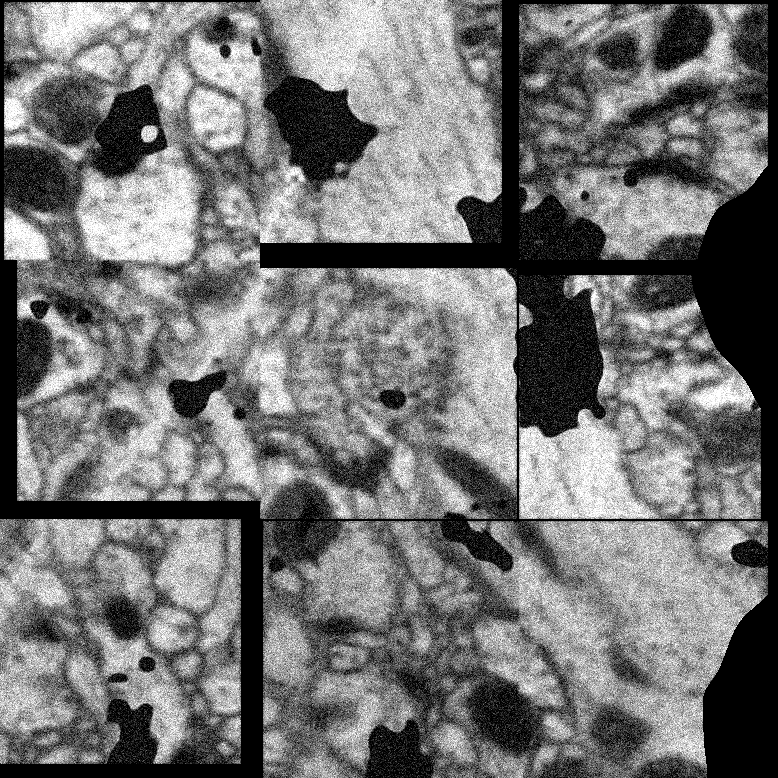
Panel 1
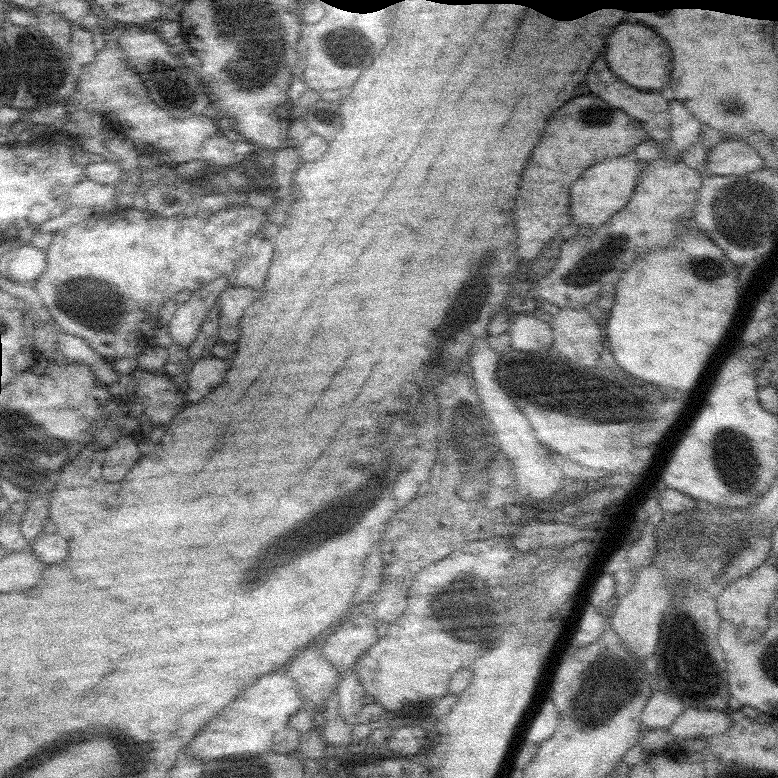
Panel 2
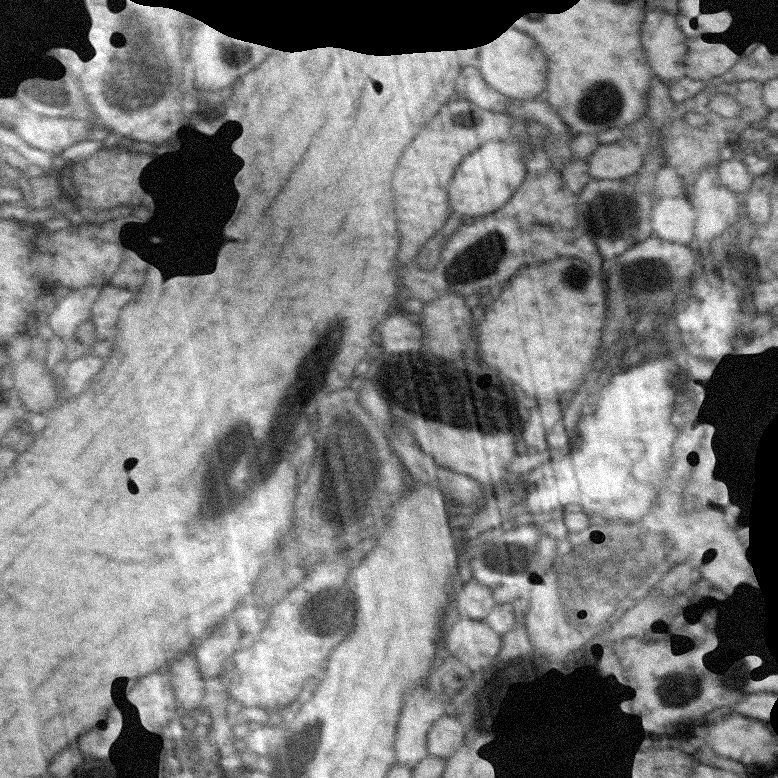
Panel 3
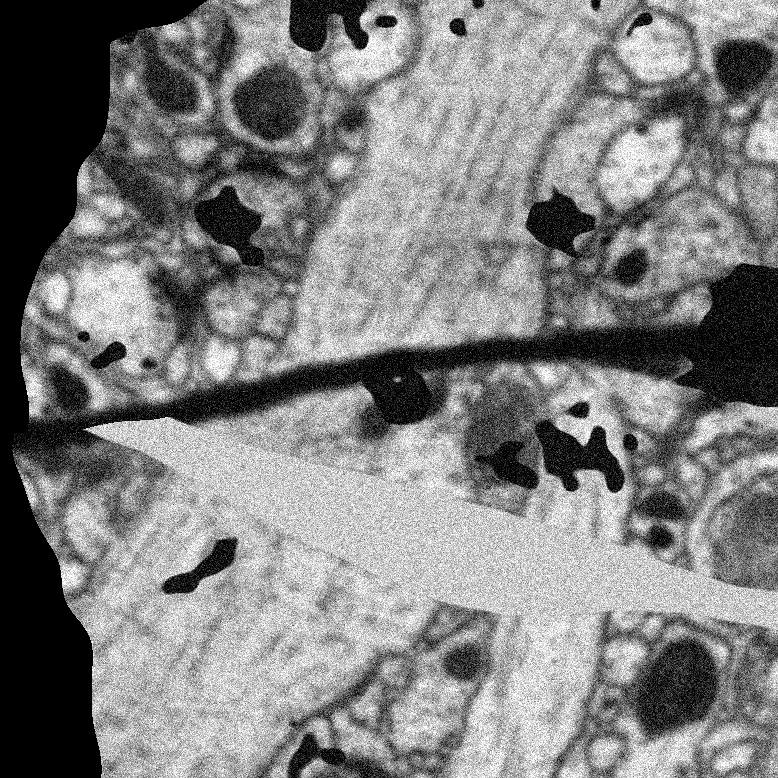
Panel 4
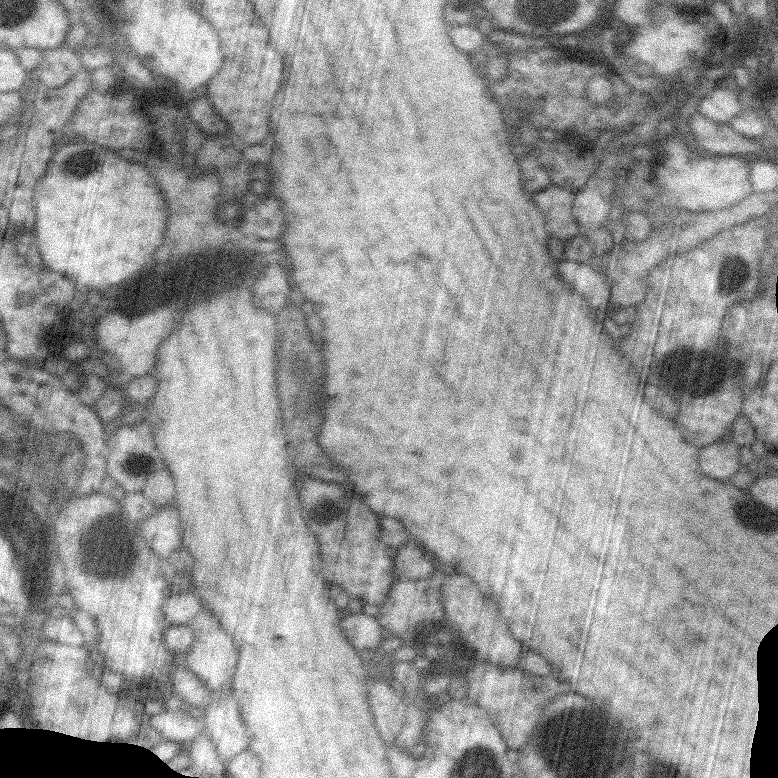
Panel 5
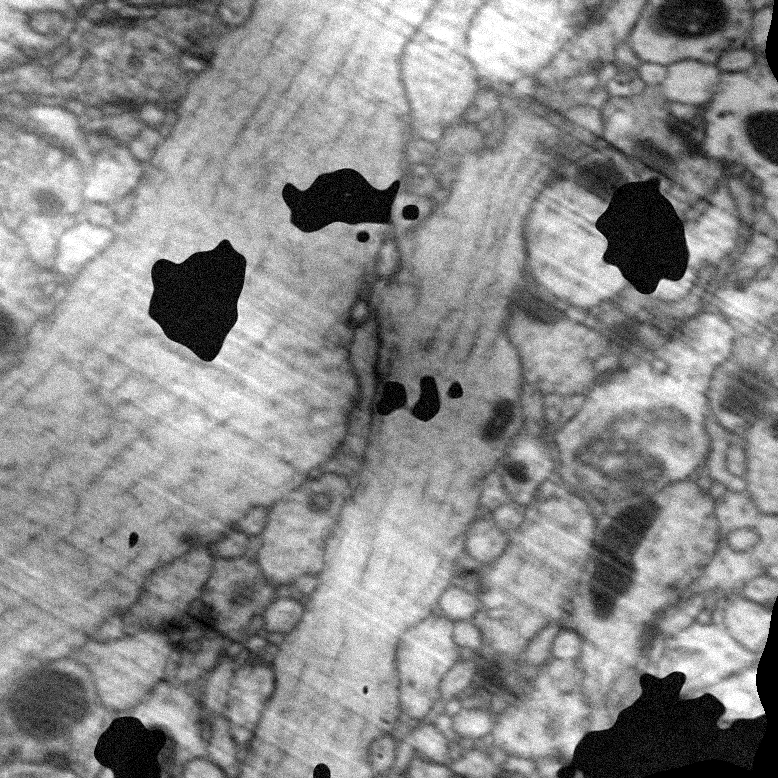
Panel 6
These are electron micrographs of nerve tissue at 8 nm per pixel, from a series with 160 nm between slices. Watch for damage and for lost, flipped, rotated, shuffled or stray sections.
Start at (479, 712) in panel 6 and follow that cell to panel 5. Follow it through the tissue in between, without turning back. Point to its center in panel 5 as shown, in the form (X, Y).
(175, 726)

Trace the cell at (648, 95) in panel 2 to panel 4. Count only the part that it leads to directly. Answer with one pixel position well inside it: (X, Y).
(612, 79)

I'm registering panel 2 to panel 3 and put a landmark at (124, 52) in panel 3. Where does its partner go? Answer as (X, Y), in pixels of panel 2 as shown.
(236, 48)

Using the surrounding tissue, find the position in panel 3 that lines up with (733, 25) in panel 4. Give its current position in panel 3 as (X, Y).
(591, 52)

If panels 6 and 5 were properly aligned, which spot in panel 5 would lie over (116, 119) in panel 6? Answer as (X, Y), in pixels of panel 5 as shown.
(567, 151)

